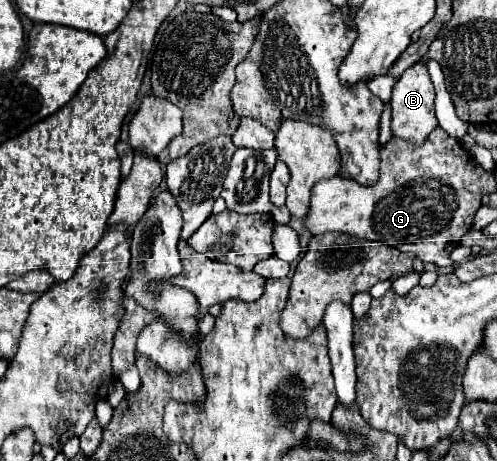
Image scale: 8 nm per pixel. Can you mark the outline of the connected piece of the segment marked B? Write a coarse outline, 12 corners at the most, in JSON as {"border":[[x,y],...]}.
{"border":[[424,62],[392,90],[392,132],[422,144],[438,126]]}

